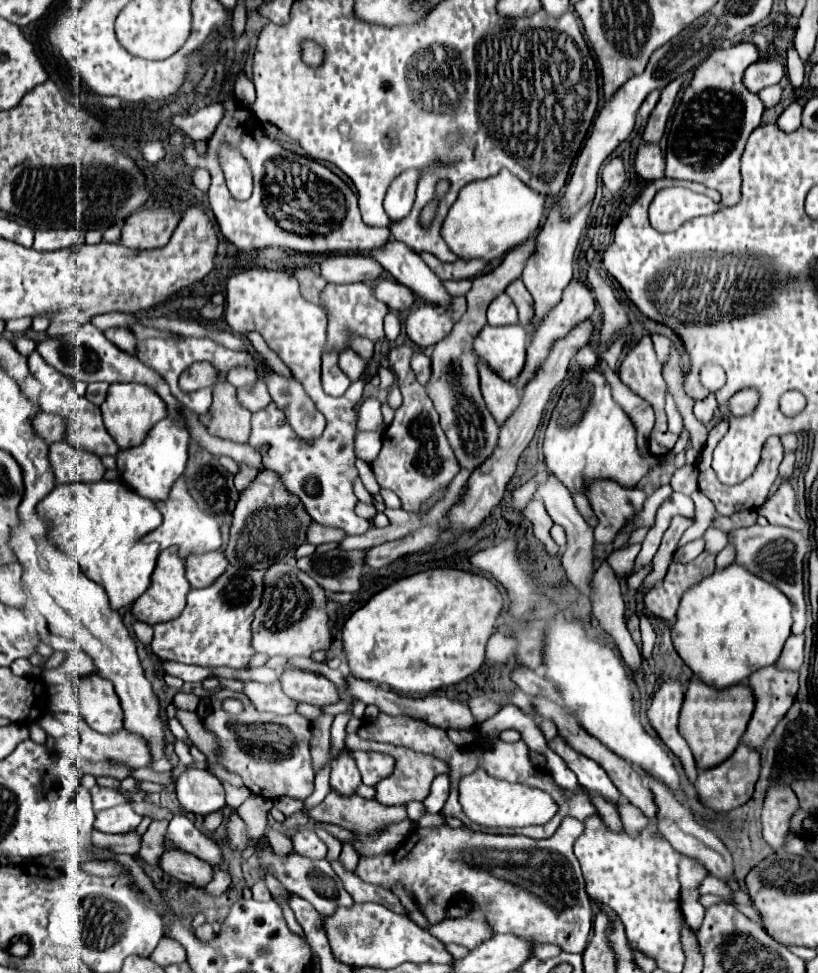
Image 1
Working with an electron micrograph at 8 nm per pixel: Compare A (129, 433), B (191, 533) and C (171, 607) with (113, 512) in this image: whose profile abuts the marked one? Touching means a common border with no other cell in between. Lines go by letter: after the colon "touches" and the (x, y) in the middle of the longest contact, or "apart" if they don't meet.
A: apart
B: touches (154, 529)
C: touches (150, 578)

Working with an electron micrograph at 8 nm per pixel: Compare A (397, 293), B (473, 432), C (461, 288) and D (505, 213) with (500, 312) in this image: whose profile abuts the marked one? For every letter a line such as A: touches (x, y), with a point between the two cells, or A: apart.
A: apart
B: touches (489, 305)
C: apart
D: apart

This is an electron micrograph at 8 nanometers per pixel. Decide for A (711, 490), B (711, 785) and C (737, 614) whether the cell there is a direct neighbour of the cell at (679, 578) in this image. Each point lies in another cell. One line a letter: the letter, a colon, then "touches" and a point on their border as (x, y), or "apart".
A: apart
B: apart
C: touches (686, 590)

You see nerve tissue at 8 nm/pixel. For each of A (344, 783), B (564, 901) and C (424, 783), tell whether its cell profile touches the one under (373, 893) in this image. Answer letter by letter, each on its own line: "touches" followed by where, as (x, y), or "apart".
A: apart
B: touches (371, 883)
C: apart

